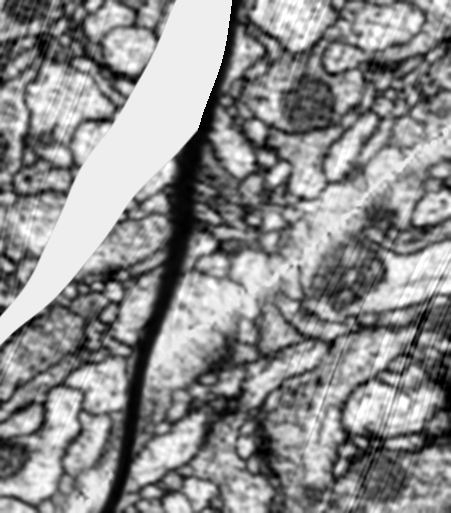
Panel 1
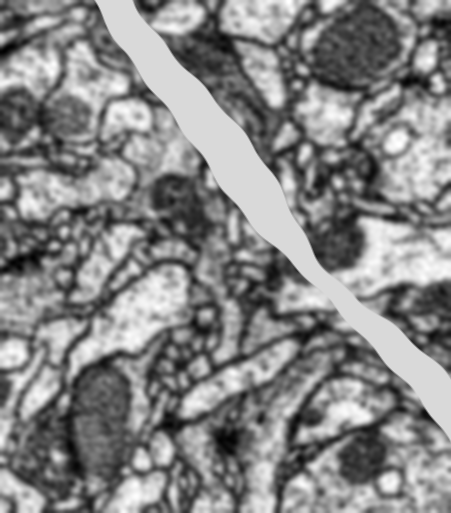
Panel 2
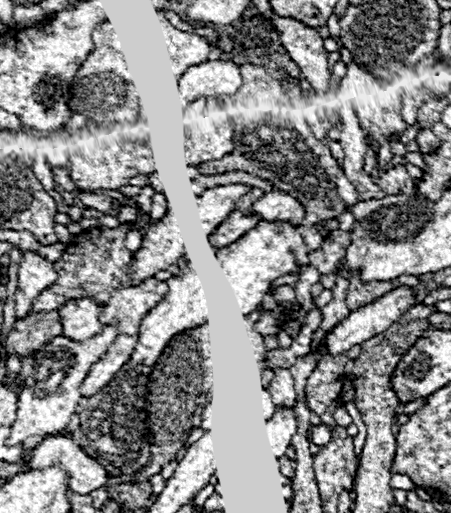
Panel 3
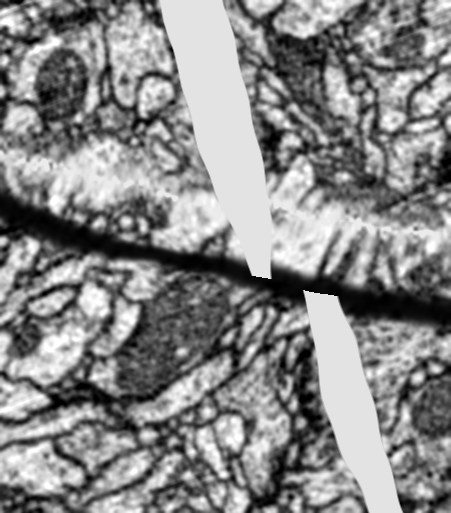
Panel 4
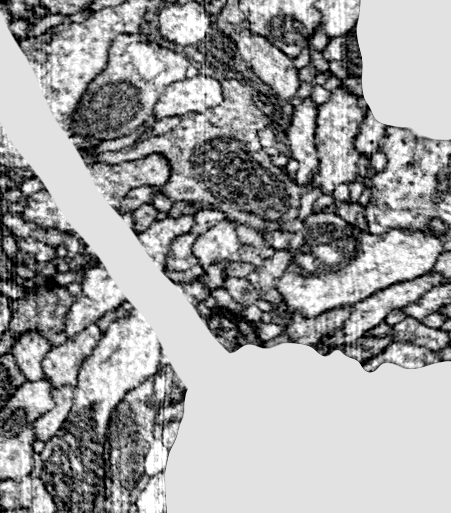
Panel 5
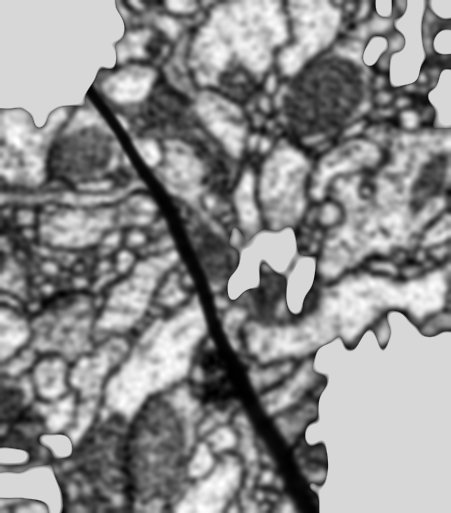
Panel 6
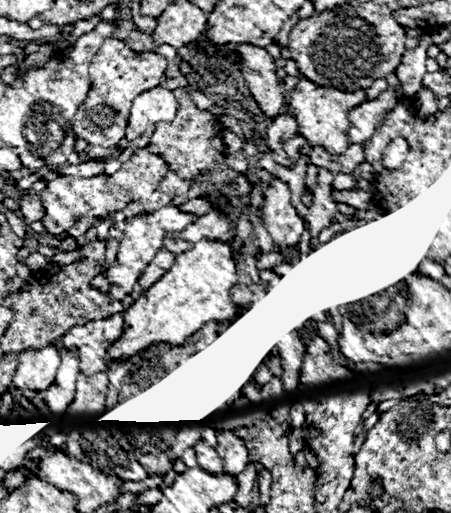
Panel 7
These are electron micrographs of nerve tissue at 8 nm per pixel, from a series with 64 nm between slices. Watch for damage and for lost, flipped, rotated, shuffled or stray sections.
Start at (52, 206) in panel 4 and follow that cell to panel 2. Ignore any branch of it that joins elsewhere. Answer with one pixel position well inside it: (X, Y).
(5, 190)

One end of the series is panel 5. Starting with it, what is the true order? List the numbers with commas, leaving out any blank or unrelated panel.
5, 6, 3, 2, 7, 1, 4

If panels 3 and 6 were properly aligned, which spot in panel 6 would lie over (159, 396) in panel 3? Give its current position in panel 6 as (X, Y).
(137, 454)

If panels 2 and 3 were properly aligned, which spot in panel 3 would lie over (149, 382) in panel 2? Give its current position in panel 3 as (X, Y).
(269, 333)

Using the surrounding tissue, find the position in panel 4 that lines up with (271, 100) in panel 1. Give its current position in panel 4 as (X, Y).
(371, 40)

